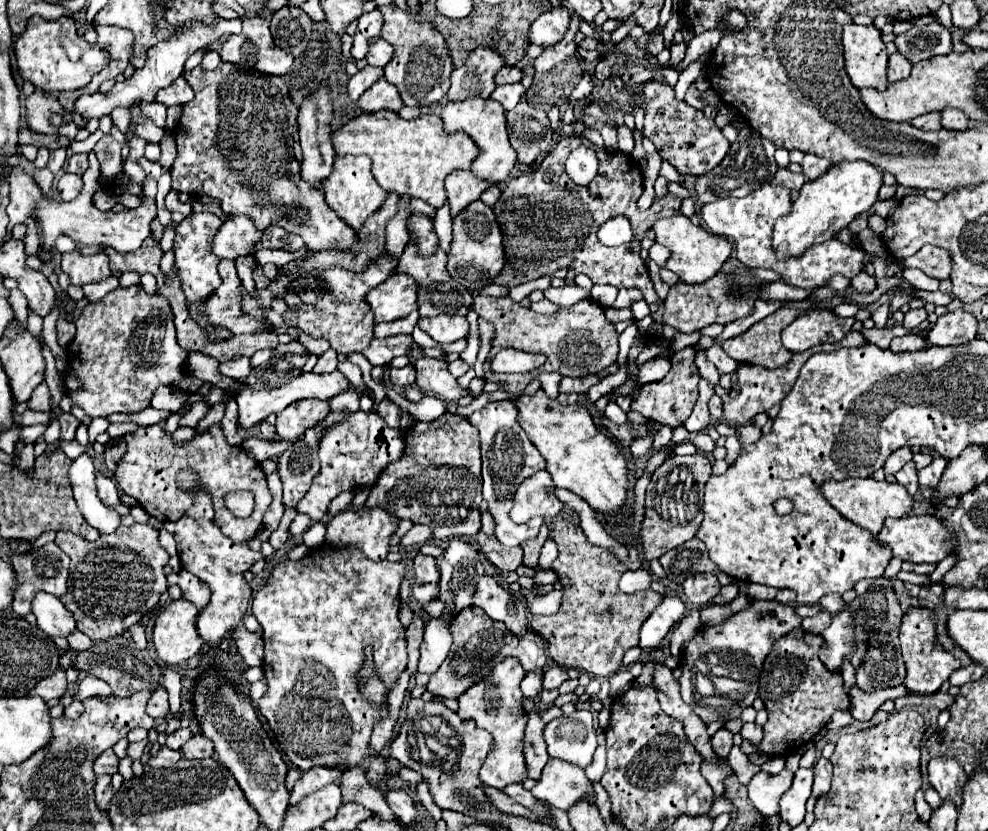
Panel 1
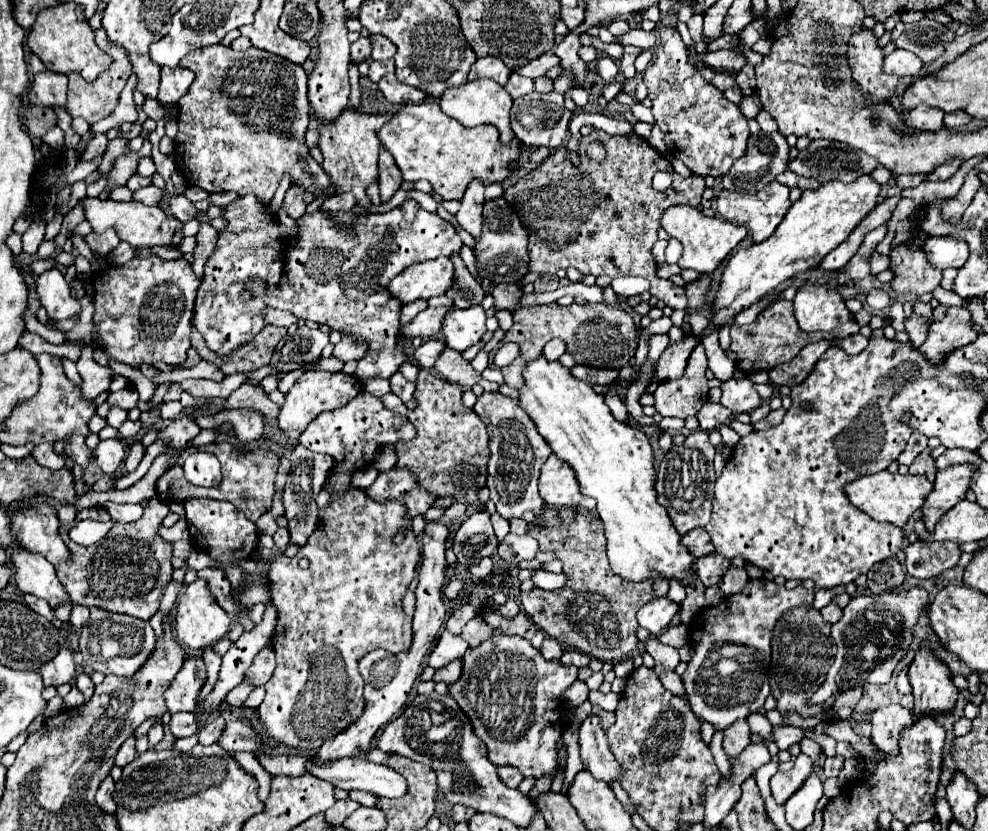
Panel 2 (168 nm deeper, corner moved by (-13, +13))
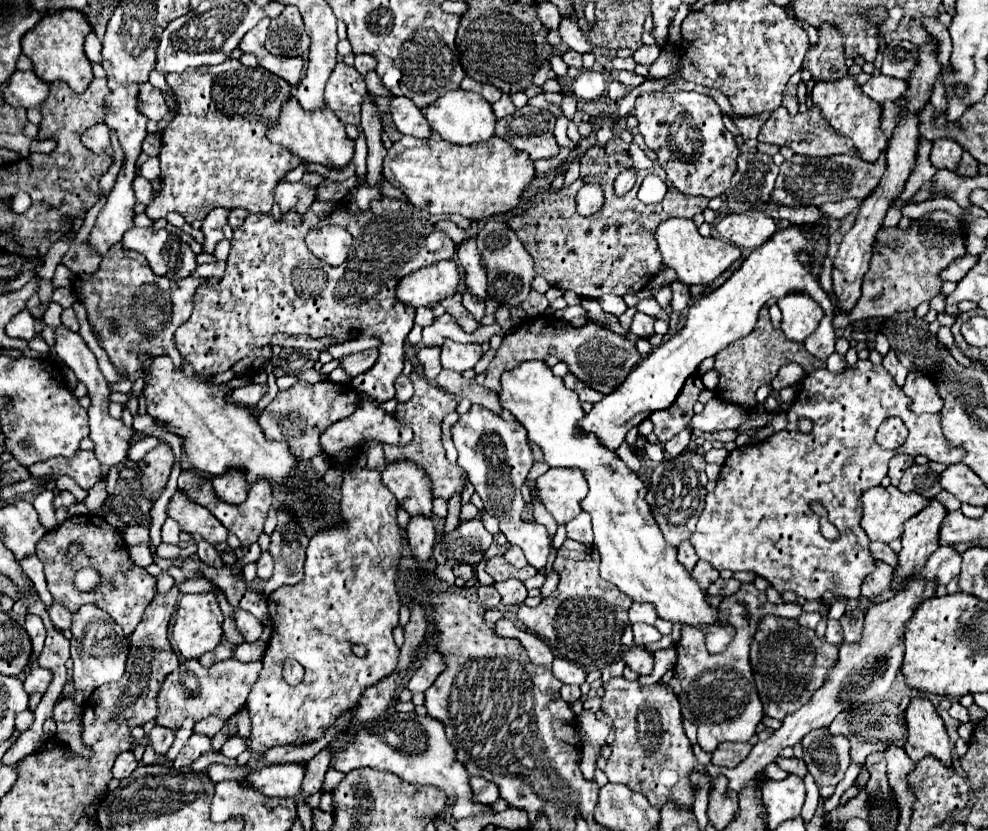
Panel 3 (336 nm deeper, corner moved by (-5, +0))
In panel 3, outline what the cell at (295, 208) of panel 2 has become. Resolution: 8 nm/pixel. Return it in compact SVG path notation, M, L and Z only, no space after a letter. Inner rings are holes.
M280 180L276 184L276 202L280 204L282 212L306 212L310 204L316 200L316 190L304 182L288 182Z

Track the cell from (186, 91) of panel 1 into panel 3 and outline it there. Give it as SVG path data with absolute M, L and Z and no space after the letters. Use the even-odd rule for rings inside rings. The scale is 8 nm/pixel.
M150 82L140 84L140 92L138 92L138 110L140 110L148 120L154 120L154 122L162 120L162 116L168 112L160 90L154 88Z

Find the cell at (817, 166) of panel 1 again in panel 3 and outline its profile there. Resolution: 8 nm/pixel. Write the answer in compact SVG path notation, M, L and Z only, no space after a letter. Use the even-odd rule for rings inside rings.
M794 154L790 160L780 164L780 174L776 178L776 186L772 190L772 204L812 204L820 206L824 202L840 202L846 198L864 200L880 182L884 174L884 154L876 160L876 164L862 162L856 156L826 156L826 158L810 158Z

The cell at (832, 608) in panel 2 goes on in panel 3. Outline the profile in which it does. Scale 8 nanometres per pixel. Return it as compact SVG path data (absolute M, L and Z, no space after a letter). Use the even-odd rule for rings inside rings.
M828 620L828 628L826 628L826 642L834 644L834 646L840 646L842 640L844 640L844 632L842 632L842 626L838 620Z

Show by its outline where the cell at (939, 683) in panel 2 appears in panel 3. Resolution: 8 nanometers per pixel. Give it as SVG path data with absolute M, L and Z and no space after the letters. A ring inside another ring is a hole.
M912 698L908 710L908 742L904 750L908 752L908 758L916 764L924 756L936 756L942 764L952 766L950 756L950 742L944 728L942 718L936 714L936 708L926 698Z

